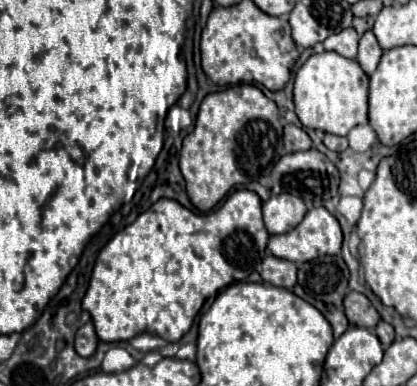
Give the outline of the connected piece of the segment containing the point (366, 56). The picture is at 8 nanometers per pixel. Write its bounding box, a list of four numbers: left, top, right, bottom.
[356,31,382,75]

